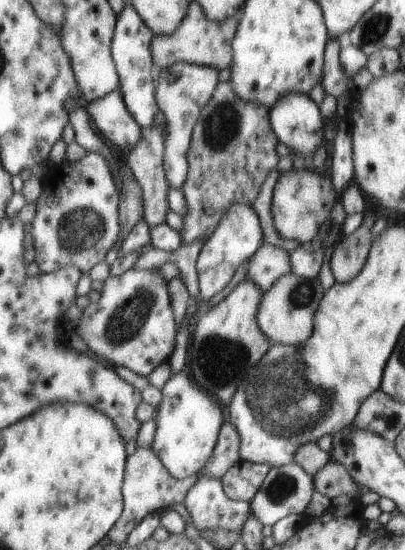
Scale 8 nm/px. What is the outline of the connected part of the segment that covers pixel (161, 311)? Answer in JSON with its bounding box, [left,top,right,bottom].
[75,268,177,377]

